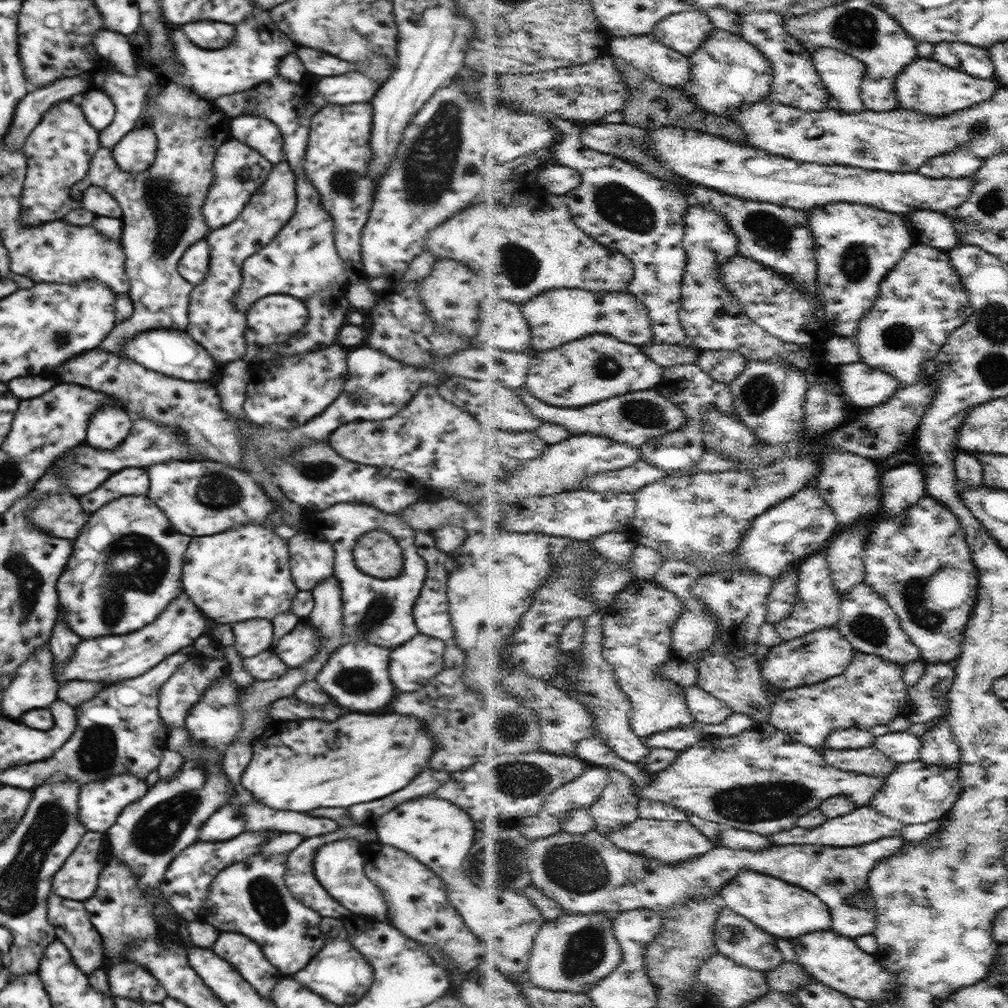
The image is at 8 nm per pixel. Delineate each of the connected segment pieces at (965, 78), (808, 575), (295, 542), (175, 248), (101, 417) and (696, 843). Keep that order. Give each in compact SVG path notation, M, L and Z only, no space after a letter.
M919 57L915 63L899 76L897 91L901 105L899 108L911 108L918 112L927 112L931 116L950 116L976 103L991 99L1000 84L994 79L982 79L964 72L962 69L950 68L933 57Z
M828 548L818 551L811 557L806 558L800 564L800 596L796 603L795 611L791 618L783 620L776 626L776 630L784 641L799 639L804 635L814 631L822 630L826 627L838 627L843 619L843 594L837 587L836 579L829 561Z
M310 530L298 533L286 540L290 555L287 562L290 565L292 580L297 590L312 590L324 579L333 576L334 554L333 546L326 540L312 538Z
M215 108L196 118L155 110L151 127L158 143L155 161L150 168L138 174L124 172L116 164L112 149L100 147L92 155L87 175L72 186L70 195L76 200L91 185L103 188L114 197L123 212L121 246L126 256L124 270L130 281L127 296L133 304L133 313L128 320L115 323L98 346L102 350L124 357L123 346L139 332L155 328L187 330L188 302L194 286L180 276L177 264L192 244L204 240L212 231L205 223L201 208L215 179L213 162L216 151L224 141L232 138L232 119Z
M108 403L91 416L84 442L97 449L112 450L123 443L133 423L133 417L124 408Z
M642 818L629 824L626 828L617 828L610 834L610 838L622 849L647 857L648 859L659 860L665 864L680 864L685 860L702 857L715 850L716 844L704 834L697 826L688 821L676 822L674 820L658 820Z

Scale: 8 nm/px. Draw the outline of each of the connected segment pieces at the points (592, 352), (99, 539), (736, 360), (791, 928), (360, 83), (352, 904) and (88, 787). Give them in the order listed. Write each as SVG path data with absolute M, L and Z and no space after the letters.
M603 333L584 336L552 350L534 351L527 388L550 405L587 407L615 396L657 388L666 368L651 359L644 346Z
M146 495L122 496L112 500L92 513L87 522L75 538L72 554L57 580L63 617L68 621L70 630L77 635L82 634L82 639L136 632L156 620L171 600L183 592L180 578L191 537L179 535L164 512Z
M701 351L699 363L716 382L732 384L748 369L749 361L740 351Z
M746 870L742 876L736 876L724 887L721 896L723 903L732 910L756 920L756 924L764 926L766 932L772 932L782 939L791 940L804 934L827 931L835 926L833 910L814 892L756 870Z
M351 70L338 76L318 78L317 91L328 103L346 105L368 103L380 88L379 82L364 74Z
M336 840L332 844L324 844L320 852L316 852L314 860L314 872L316 880L326 888L326 892L338 902L347 908L352 914L368 914L372 916L382 916L387 912L387 904L384 902L383 894L378 887L366 878L364 872L365 858L360 854L360 842L358 840Z
M122 773L114 775L110 779L90 782L80 789L78 808L79 821L88 832L102 832L107 830L116 822L118 815L128 804L136 802L146 793L148 787L146 780L138 779L134 775Z

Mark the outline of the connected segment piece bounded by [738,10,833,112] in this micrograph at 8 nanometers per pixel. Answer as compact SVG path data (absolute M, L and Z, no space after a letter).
M741 10L738 14L741 16L743 26L742 36L750 44L756 45L773 62L776 76L771 99L814 112L832 108L832 91L820 74L813 53L801 43L800 38L788 33L788 16L782 12L750 12L749 10Z

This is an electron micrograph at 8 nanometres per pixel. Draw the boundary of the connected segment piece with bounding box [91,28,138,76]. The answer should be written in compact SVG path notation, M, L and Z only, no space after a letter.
M104 28L92 38L91 44L101 57L112 62L118 68L118 72L126 76L134 76L137 73L132 46L126 35L114 33Z

